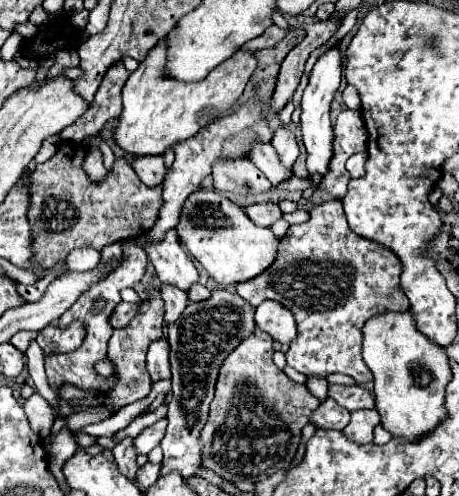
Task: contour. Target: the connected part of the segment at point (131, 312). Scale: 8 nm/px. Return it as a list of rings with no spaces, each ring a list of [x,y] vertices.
[[[120,302],[120,304],[116,304],[116,308],[112,310],[110,324],[112,324],[114,328],[122,328],[122,326],[126,326],[136,314],[138,314],[138,306],[136,306],[136,304]]]

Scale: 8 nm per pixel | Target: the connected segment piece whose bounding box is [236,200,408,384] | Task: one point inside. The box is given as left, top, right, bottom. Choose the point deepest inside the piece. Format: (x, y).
(331, 308)

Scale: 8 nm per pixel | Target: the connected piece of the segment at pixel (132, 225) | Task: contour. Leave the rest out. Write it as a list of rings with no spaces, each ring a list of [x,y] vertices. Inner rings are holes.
[[[62,142],[58,152],[48,162],[38,164],[30,174],[32,194],[28,220],[34,234],[34,262],[42,268],[52,268],[60,260],[66,260],[68,252],[72,252],[74,248],[92,246],[96,250],[102,250],[108,244],[132,240],[150,230],[158,218],[162,186],[144,186],[140,178],[132,174],[126,158],[118,158],[106,180],[94,184],[82,170],[84,156],[86,152],[80,144]]]

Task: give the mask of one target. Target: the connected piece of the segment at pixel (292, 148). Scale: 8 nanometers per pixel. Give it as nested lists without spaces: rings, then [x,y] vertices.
[[[278,126],[274,132],[274,138],[272,138],[272,146],[276,148],[282,164],[286,168],[292,168],[292,164],[298,158],[298,144],[296,144],[294,132],[286,126]]]

